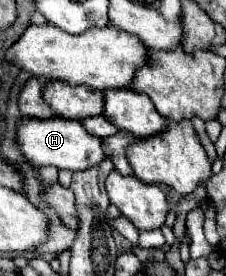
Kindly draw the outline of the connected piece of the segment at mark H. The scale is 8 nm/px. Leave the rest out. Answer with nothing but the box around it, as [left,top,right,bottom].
[17,118,107,172]

